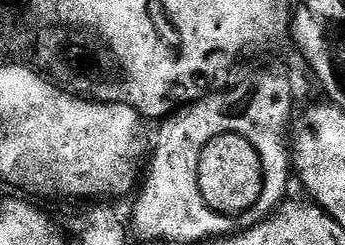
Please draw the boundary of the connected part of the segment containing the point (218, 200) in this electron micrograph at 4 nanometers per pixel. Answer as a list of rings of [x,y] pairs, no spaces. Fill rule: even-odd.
[[[222,134],[208,141],[199,161],[199,187],[211,209],[224,216],[240,217],[264,195],[263,167],[259,153],[240,134]]]

